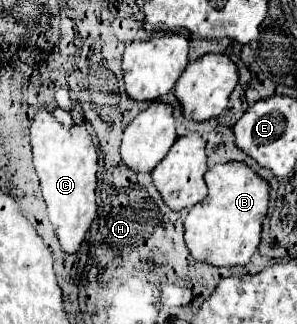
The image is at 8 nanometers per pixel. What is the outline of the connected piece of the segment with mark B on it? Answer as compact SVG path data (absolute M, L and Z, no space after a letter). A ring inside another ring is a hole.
M220 163L204 175L208 195L184 219L184 241L190 255L212 267L248 267L260 245L262 221L268 211L268 183L244 163Z

